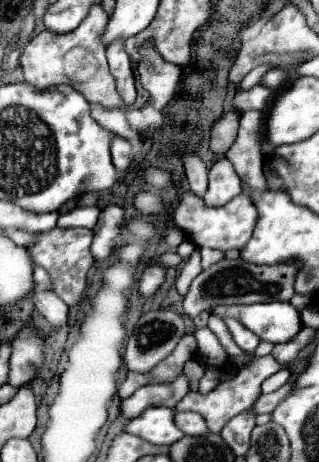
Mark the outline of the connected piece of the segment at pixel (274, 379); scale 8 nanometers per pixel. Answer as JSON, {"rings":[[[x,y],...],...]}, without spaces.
{"rings":[[[285,368],[285,370],[279,370],[277,374],[269,376],[269,378],[263,382],[263,386],[261,386],[261,392],[263,392],[263,394],[275,392],[277,388],[281,388],[281,386],[287,382],[287,378],[289,378],[289,370],[287,370],[287,368]]]}

